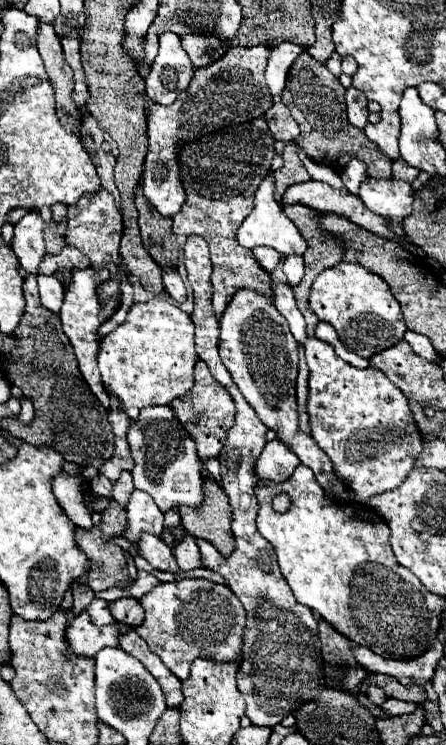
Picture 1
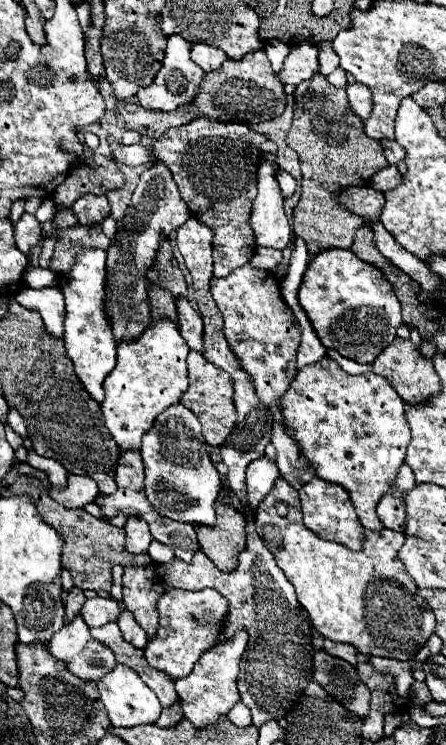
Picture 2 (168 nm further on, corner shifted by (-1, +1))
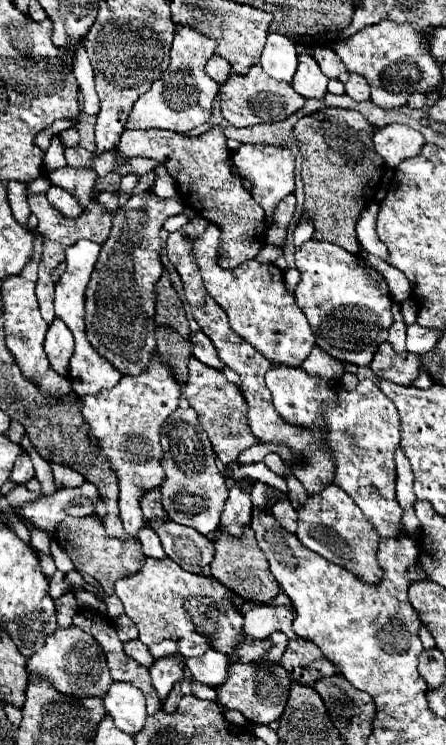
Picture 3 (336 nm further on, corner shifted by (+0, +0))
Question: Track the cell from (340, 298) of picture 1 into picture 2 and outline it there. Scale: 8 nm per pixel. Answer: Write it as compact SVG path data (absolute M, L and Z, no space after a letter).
M327 249L311 261L299 289L299 301L321 343L359 363L373 363L381 349L393 343L403 323L401 303L391 283L377 267L361 261L349 249Z

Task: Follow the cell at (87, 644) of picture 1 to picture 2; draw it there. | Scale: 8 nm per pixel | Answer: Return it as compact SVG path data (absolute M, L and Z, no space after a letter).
M81 615L63 625L63 629L55 633L47 647L53 657L65 661L69 671L79 679L99 681L103 673L107 673L117 663L113 651L91 637L89 627Z

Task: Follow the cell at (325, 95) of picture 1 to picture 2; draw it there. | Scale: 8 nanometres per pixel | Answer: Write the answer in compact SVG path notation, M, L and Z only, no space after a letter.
M315 73L311 79L301 81L295 87L293 93L295 99L295 107L293 107L293 127L287 133L287 143L293 151L297 151L299 155L299 163L301 163L301 171L303 171L303 181L301 181L301 199L293 209L293 231L297 237L301 237L307 243L309 249L309 261L313 261L313 257L317 257L317 253L325 251L325 249L349 249L355 237L355 231L363 225L363 219L347 213L341 205L337 205L335 201L335 193L341 187L349 187L349 185L367 185L367 181L373 177L373 173L389 167L383 147L379 141L369 139L363 131L363 121L359 117L355 117L355 113L349 107L345 89L341 87L333 87L327 83L325 75Z

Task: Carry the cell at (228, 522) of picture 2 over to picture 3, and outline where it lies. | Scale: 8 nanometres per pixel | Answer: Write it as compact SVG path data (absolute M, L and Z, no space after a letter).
M246 526L242 538L230 538L230 534L222 534L222 538L214 542L214 546L216 546L216 554L214 554L214 562L210 564L210 570L212 570L212 576L218 578L218 582L228 586L240 598L248 602L256 602L256 604L272 602L278 596L280 586L276 578L270 574L268 560L264 552L258 548L256 536L250 530L250 526Z

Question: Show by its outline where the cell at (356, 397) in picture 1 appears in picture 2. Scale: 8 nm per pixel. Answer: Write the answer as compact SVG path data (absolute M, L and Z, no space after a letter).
M325 355L317 363L311 363L297 371L287 397L283 397L283 415L285 421L289 421L287 425L291 433L299 441L301 455L305 455L311 465L317 467L317 477L345 487L355 505L359 521L367 529L381 529L383 525L375 513L375 507L395 483L397 471L405 463L405 451L411 441L411 427L407 425L405 403L393 389L393 385L373 371L367 371L365 375L347 375L343 369L339 369L337 361Z

